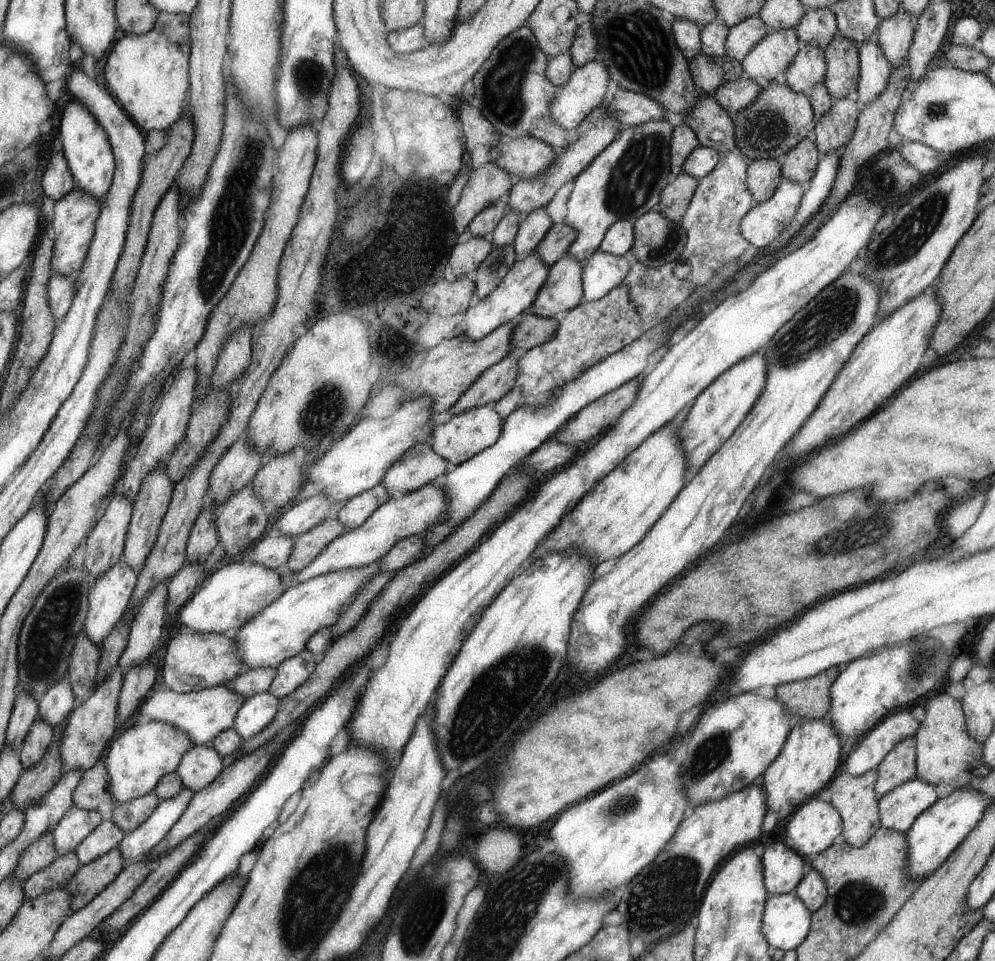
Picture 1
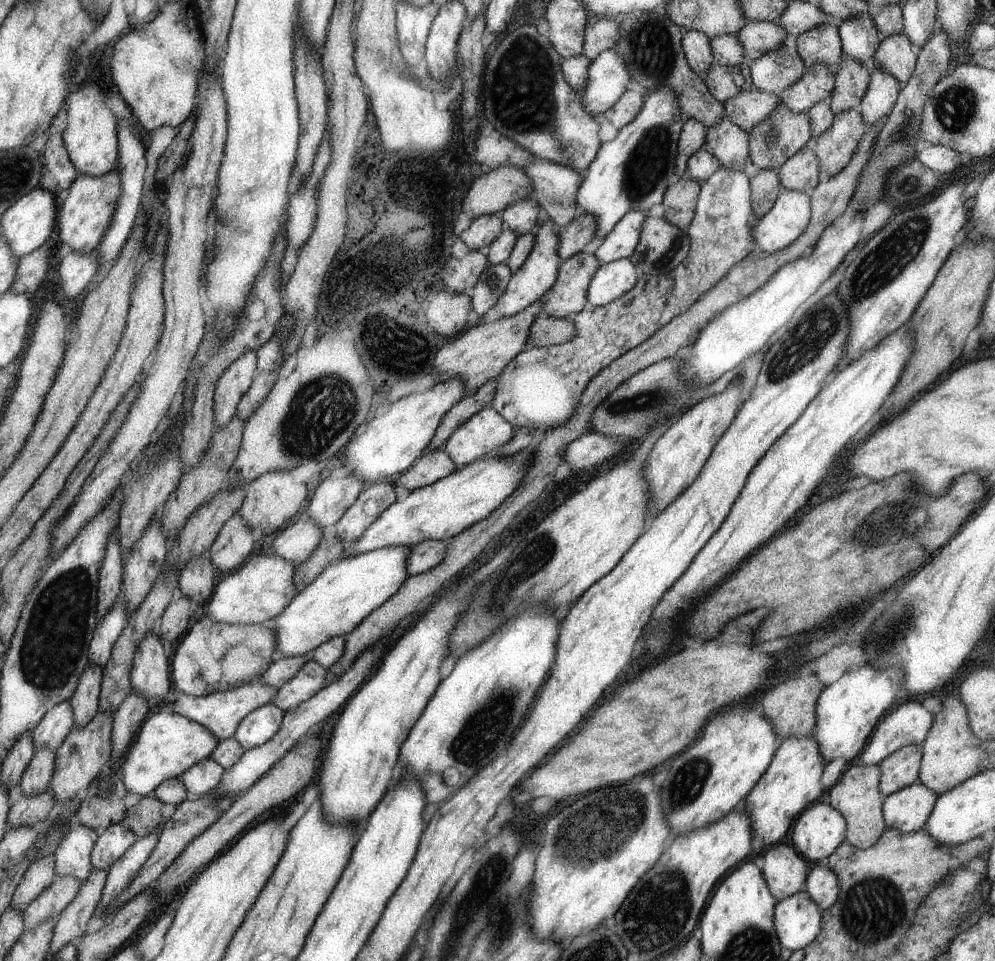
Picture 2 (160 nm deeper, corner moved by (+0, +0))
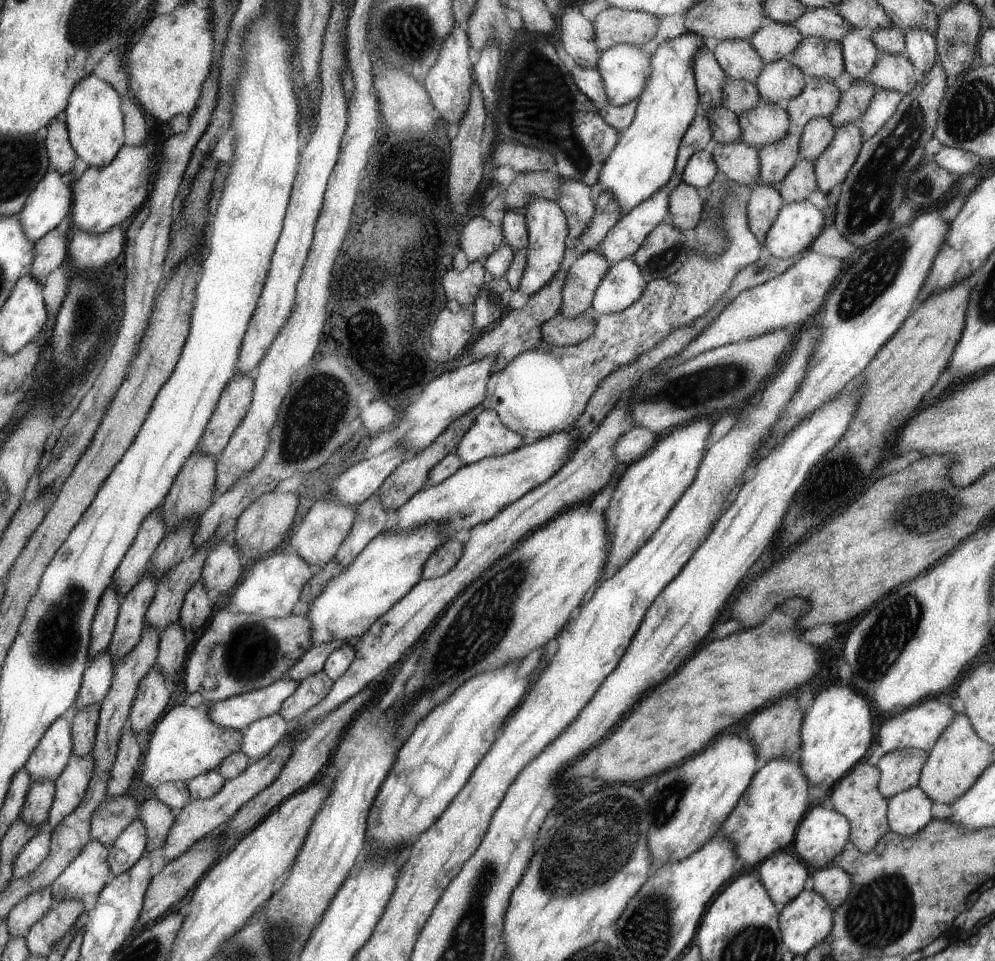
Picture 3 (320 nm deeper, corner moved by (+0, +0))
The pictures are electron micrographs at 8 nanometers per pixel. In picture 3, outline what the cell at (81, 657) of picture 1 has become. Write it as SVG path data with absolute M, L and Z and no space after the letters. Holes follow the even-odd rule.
M90 705L78 709L74 716L74 724L71 728L74 733L74 754L77 757L85 757L92 752L96 742L99 710L100 706Z

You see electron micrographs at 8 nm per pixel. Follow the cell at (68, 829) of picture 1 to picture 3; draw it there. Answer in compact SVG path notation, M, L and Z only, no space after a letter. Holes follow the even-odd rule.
M90 839L84 850L51 884L54 900L82 901L88 894L99 894L106 884L106 876L110 876L111 872L108 853L108 848L101 842Z

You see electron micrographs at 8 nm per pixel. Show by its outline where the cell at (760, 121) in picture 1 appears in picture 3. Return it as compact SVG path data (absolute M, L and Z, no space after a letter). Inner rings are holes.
M787 135L778 143L766 145L759 150L759 176L768 187L774 187L794 168L799 159L800 140Z

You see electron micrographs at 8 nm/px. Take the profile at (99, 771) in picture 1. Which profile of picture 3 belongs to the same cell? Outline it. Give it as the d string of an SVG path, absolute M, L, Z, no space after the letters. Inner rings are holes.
M126 793L124 796L110 799L92 815L91 839L101 842L106 848L114 844L115 838L136 819L135 800Z

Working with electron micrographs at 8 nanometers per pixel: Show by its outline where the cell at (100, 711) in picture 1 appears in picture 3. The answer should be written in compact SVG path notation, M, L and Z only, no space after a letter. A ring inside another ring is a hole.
M91 754L85 757L72 756L63 774L55 780L55 798L44 831L53 833L79 807L87 794L94 770L95 762Z

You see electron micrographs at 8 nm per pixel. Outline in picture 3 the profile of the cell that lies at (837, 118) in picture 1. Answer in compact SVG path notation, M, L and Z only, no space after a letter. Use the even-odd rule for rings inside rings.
M846 123L834 135L828 148L814 162L817 188L830 196L856 162L863 145L859 123Z

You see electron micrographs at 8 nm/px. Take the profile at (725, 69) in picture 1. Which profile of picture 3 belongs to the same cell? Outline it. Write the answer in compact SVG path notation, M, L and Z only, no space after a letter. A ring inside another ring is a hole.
M728 78L726 87L723 88L723 106L738 117L756 107L761 100L757 84L748 81Z

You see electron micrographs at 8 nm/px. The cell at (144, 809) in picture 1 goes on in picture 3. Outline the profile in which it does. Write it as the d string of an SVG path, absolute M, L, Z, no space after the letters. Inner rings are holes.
M155 797L145 801L140 808L142 808L140 820L144 823L147 832L147 852L159 854L175 824L172 810Z

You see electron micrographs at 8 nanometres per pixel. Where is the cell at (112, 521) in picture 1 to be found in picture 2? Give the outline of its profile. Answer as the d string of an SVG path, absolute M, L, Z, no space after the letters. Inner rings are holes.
M113 531L111 543L107 546L107 555L99 570L98 619L105 617L121 598L123 579L123 556L117 532Z

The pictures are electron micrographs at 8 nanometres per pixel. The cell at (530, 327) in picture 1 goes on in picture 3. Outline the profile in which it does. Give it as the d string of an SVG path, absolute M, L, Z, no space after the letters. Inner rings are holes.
M590 312L576 318L558 314L543 324L543 342L559 347L577 345L592 336L594 330L595 318Z

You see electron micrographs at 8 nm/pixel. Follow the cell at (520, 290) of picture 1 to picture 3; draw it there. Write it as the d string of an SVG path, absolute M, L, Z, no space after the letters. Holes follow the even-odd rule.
M534 199L528 203L526 207L518 210L522 213L527 221L527 232L530 237L530 242L527 244L527 266L523 272L519 291L530 295L535 295L536 292L546 287L548 283L560 270L560 260L566 252L564 248L564 240L568 236L568 227L566 226L566 214L563 209L558 208L558 203L546 199Z

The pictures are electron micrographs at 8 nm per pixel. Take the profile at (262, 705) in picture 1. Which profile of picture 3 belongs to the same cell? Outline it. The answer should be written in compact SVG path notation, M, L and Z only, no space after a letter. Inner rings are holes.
M275 715L261 718L243 732L243 742L241 751L250 757L252 762L263 759L286 737L290 732L291 722Z

